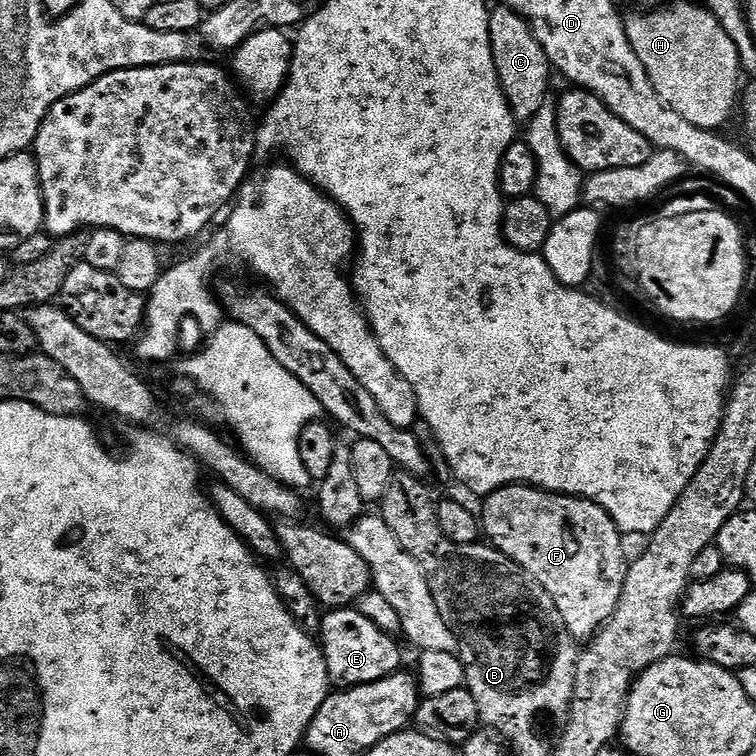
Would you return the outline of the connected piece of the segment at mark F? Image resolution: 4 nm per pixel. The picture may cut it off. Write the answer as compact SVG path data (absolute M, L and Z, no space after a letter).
M508 484L504 488L494 490L489 496L483 497L482 504L484 504L482 532L487 543L491 544L493 548L497 548L502 554L506 554L518 566L522 566L522 570L529 572L543 586L546 594L550 594L550 598L554 598L554 606L558 606L558 614L562 614L562 622L569 634L572 635L573 640L577 642L591 640L614 614L614 610L618 606L618 598L622 594L622 586L626 582L630 563L629 557L624 557L624 544L620 541L623 540L622 533L616 529L616 524L610 518L610 514L606 510L602 510L602 506L589 500L583 500L581 496L564 496L560 492L544 492L540 488L533 488L531 484Z

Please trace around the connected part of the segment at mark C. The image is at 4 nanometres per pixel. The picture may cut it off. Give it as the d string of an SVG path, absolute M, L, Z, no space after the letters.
M493 7L488 14L490 30L490 50L494 54L494 66L498 70L498 78L502 90L506 94L506 102L518 122L526 122L538 114L538 110L549 97L548 83L554 77L552 63L546 58L546 50L534 38L534 30L524 17L513 8Z

